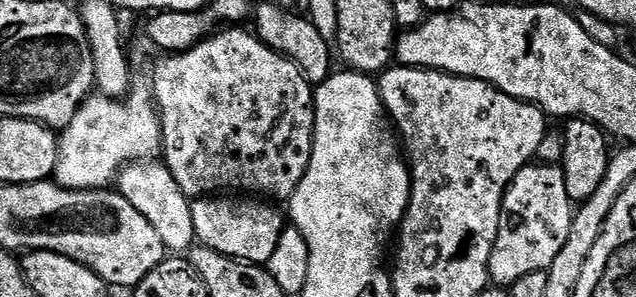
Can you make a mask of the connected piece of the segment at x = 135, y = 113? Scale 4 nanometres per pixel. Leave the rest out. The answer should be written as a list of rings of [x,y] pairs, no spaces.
[[[135,90],[124,99],[91,94],[78,106],[76,117],[58,135],[58,156],[52,179],[69,191],[104,191],[124,165],[154,161],[162,155],[162,121],[153,98]]]

